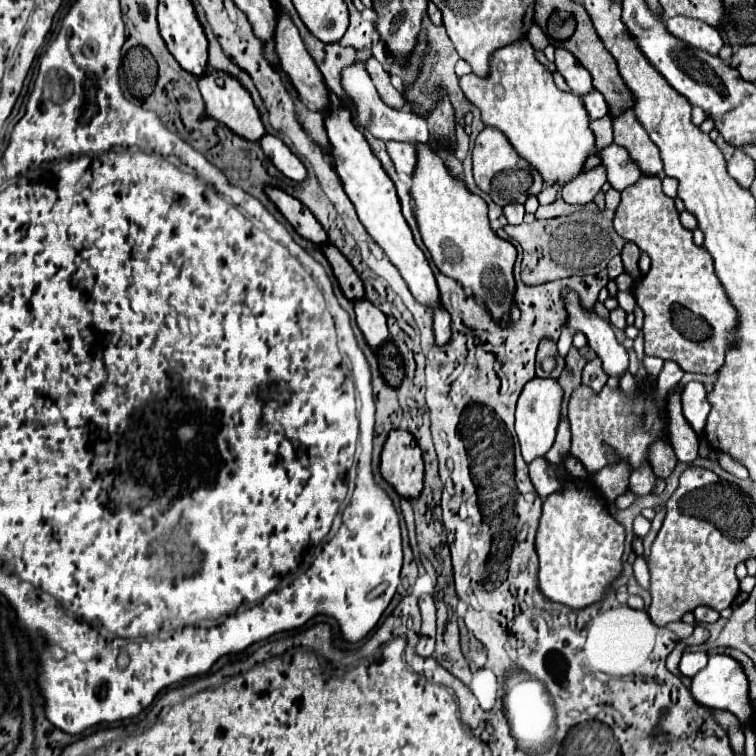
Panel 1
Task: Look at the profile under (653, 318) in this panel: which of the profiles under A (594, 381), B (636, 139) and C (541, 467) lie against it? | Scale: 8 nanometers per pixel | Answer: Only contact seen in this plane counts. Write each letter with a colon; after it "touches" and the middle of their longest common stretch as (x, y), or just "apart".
A: apart
B: touches (649, 175)
C: apart

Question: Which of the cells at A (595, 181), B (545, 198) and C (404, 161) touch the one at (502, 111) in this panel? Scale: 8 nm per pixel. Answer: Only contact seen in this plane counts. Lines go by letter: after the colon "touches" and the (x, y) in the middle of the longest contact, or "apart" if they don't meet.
A: touches (571, 179)
B: touches (553, 183)
C: apart

